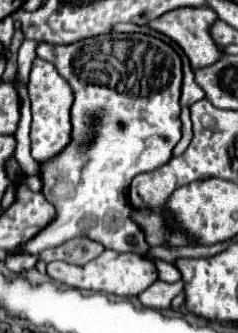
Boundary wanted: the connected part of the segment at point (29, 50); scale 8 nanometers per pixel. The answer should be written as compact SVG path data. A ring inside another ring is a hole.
M24 41L20 51L18 51L18 79L22 83L22 87L28 85L28 77L30 77L30 67L32 61L36 59L36 45L34 41Z

